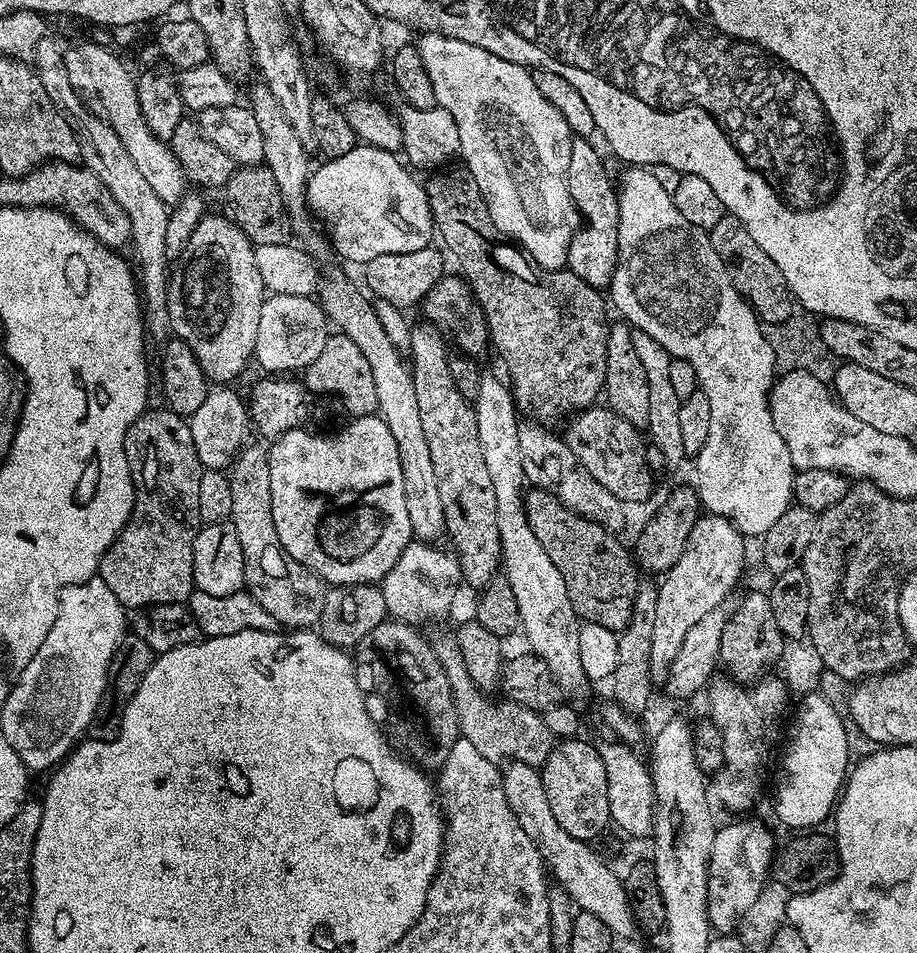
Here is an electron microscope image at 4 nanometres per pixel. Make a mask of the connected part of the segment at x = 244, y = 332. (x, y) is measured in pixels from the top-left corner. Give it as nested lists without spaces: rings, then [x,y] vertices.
[[[205,215],[196,224],[168,278],[168,312],[175,339],[186,342],[209,381],[224,386],[253,359],[258,338],[258,317],[266,289],[255,262],[255,247],[248,235],[227,215]]]

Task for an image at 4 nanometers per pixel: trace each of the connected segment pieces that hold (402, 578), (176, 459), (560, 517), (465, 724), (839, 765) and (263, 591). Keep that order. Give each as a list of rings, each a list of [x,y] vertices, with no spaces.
[[[413,542],[400,552],[382,583],[382,598],[386,598],[388,616],[403,624],[424,626],[427,620],[440,620],[456,600],[456,587],[461,587],[460,563],[451,551],[436,548],[432,542]]]
[[[167,407],[157,412],[146,410],[131,424],[124,439],[124,453],[132,471],[132,485],[136,488],[136,504],[128,525],[119,532],[106,550],[100,563],[100,579],[114,590],[114,598],[125,609],[139,610],[153,604],[184,604],[194,591],[194,550],[192,544],[202,523],[199,516],[199,480],[202,473],[194,438],[190,438],[187,419]]]
[[[529,487],[525,491],[524,509],[534,538],[538,538],[542,550],[550,554],[550,562],[558,566],[558,574],[562,574],[566,582],[577,617],[590,624],[606,626],[606,630],[618,634],[630,622],[634,608],[638,568],[633,553],[620,545],[615,531],[578,515],[544,488]]]
[[[453,629],[431,633],[429,644],[438,662],[442,663],[446,678],[449,679],[461,737],[473,743],[473,747],[476,747],[481,755],[485,755],[487,759],[496,763],[517,760],[523,764],[543,766],[552,752],[554,743],[550,730],[546,730],[543,715],[535,708],[527,708],[507,698],[500,698],[497,704],[490,702],[489,695],[481,691],[467,673],[466,662],[463,661],[462,650],[459,649],[457,636]]]
[[[819,694],[808,696],[796,708],[792,725],[787,725],[784,753],[780,756],[780,773],[776,776],[776,816],[792,830],[812,830],[833,815],[850,768],[850,753],[844,720],[834,712],[824,697]]]
[[[249,443],[241,447],[230,465],[230,489],[233,512],[230,523],[242,542],[244,588],[272,615],[284,630],[312,630],[319,625],[326,591],[320,577],[302,566],[278,542],[274,514],[270,506],[270,458],[265,445]]]

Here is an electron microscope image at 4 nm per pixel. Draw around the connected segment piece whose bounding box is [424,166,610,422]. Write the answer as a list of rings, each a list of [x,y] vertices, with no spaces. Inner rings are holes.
[[[463,166],[451,168],[433,171],[429,175],[432,177],[424,184],[424,193],[430,202],[435,231],[439,239],[440,236],[444,239],[443,247],[448,247],[453,258],[460,263],[459,271],[484,314],[491,351],[500,355],[508,371],[506,380],[517,409],[523,415],[524,412],[528,415],[525,417],[545,422],[593,407],[601,399],[604,390],[610,325],[608,320],[604,321],[606,300],[600,297],[603,296],[601,289],[590,286],[590,282],[582,282],[582,278],[568,271],[567,267],[546,270],[534,263],[520,245],[502,234],[498,226],[494,226],[494,218],[490,218],[490,210],[482,198],[482,190],[478,190],[478,182],[474,182],[474,174],[470,174],[470,170]]]

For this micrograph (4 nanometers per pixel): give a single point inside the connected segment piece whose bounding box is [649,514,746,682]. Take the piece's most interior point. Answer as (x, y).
(713, 561)

